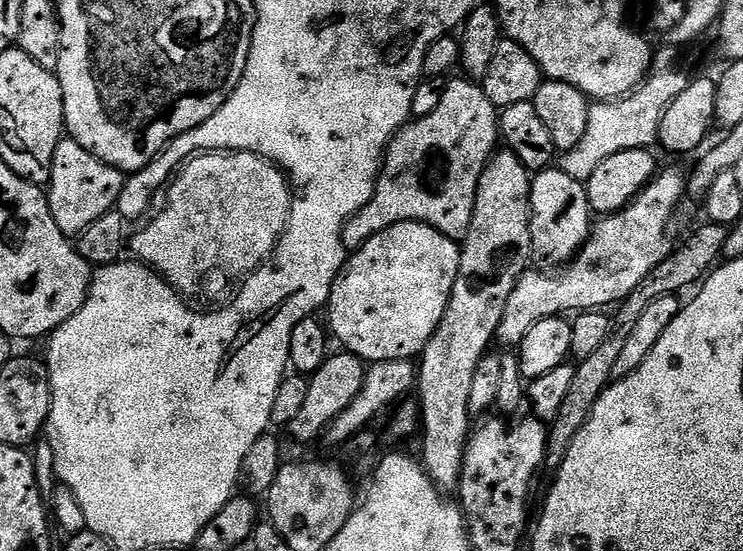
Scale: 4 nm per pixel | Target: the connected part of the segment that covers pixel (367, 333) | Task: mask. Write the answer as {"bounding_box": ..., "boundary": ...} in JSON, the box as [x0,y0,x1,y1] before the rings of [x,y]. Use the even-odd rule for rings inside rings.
{"bounding_box":[326,220,462,360],"boundary":[[[402,220],[381,227],[381,232],[374,233],[353,256],[351,253],[345,259],[326,305],[326,320],[331,335],[335,339],[337,336],[344,343],[341,345],[361,360],[412,360],[419,357],[434,330],[438,330],[438,322],[442,322],[442,314],[458,278],[462,248],[457,241],[455,244],[432,227],[436,226],[419,224],[417,220]]]}

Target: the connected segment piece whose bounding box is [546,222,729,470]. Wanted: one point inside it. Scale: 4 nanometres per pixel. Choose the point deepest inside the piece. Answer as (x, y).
(690, 264)

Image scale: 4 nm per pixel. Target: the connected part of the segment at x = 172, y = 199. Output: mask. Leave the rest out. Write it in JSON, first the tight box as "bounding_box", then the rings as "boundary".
{"bounding_box":[132,152,292,301],"boundary":[[[202,152],[180,165],[178,171],[173,175],[166,191],[163,193],[164,205],[160,208],[160,213],[149,222],[145,228],[140,228],[132,236],[132,252],[137,261],[143,262],[149,268],[160,273],[167,280],[170,287],[176,289],[181,296],[189,301],[195,300],[216,300],[219,296],[224,296],[228,291],[231,293],[241,282],[248,279],[257,268],[264,267],[266,261],[275,253],[276,244],[280,241],[280,236],[284,232],[284,227],[288,225],[288,215],[292,212],[292,193],[290,181],[278,165],[273,164],[265,156],[259,156],[253,152]]]}

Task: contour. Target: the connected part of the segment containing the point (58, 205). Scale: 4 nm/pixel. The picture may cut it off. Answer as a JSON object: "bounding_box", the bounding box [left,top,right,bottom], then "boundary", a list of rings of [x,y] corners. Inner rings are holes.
{"bounding_box":[46,139,125,238],"boundary":[[[61,139],[54,150],[50,178],[46,185],[50,214],[54,214],[54,222],[58,222],[58,230],[62,230],[62,234],[69,238],[83,234],[86,226],[90,226],[90,222],[98,222],[102,214],[113,211],[120,204],[125,179],[125,173],[119,168],[94,158],[94,154],[78,146],[76,140]]]}

